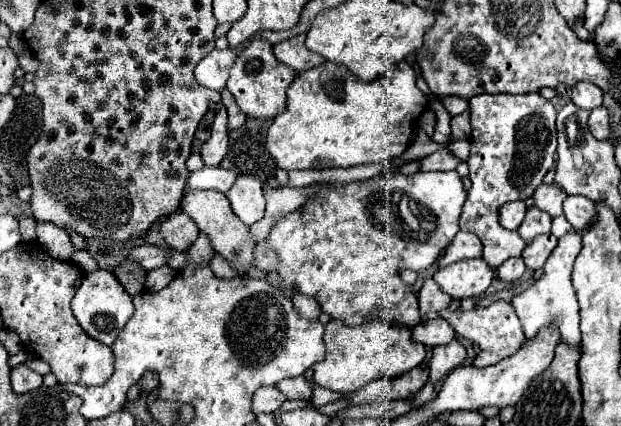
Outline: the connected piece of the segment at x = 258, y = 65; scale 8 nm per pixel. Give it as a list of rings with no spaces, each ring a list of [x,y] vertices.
[[[254,39],[242,55],[236,57],[232,69],[230,69],[230,79],[226,89],[234,95],[238,107],[246,113],[246,117],[254,119],[270,119],[276,113],[282,113],[286,109],[286,89],[294,79],[294,71],[280,63],[274,53],[272,45],[266,39]]]

